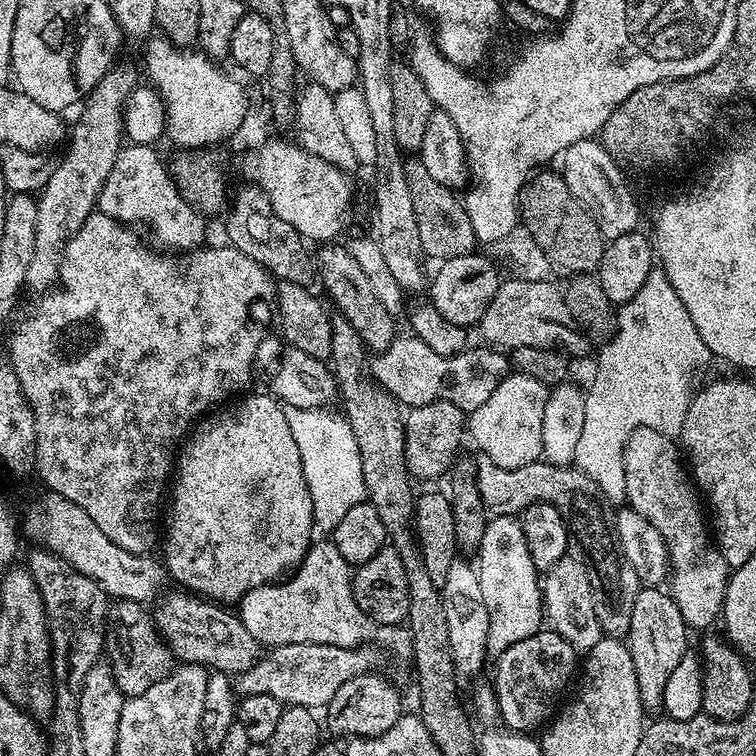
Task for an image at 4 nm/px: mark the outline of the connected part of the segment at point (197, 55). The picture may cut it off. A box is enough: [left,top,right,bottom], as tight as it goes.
[144,38,248,149]

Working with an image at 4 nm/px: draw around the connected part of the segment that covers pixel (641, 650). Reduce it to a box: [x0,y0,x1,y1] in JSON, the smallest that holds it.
[626,586,689,709]

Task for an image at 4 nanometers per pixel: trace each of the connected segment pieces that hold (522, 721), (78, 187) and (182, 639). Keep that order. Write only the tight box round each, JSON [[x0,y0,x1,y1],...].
[[495,634,578,734],[25,66,138,294],[154,591,262,678]]

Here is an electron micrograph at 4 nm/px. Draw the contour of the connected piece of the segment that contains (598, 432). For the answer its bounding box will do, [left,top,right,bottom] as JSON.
[573,266,713,506]

